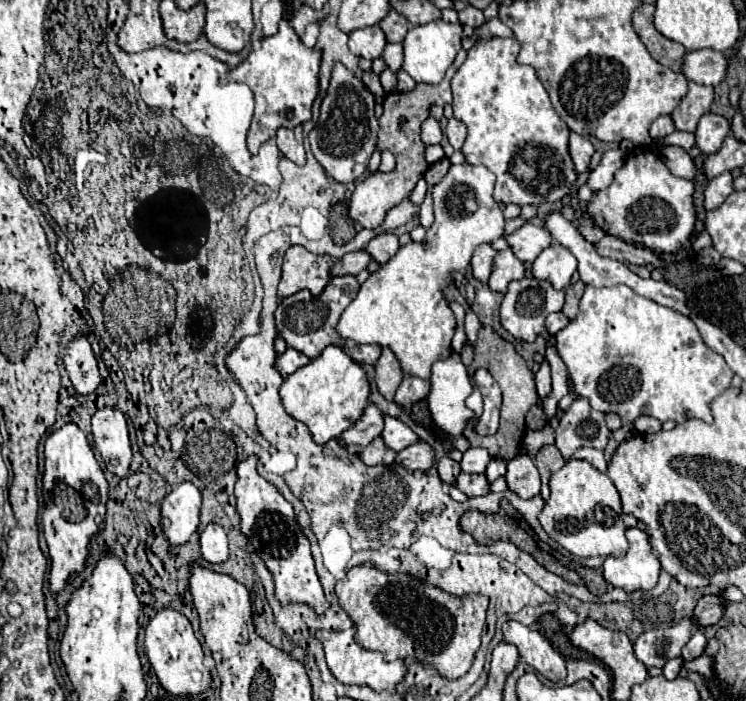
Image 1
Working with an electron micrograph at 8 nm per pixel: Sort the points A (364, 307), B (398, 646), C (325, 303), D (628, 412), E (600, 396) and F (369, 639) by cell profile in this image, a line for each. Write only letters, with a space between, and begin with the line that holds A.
A
B F
C
D E

